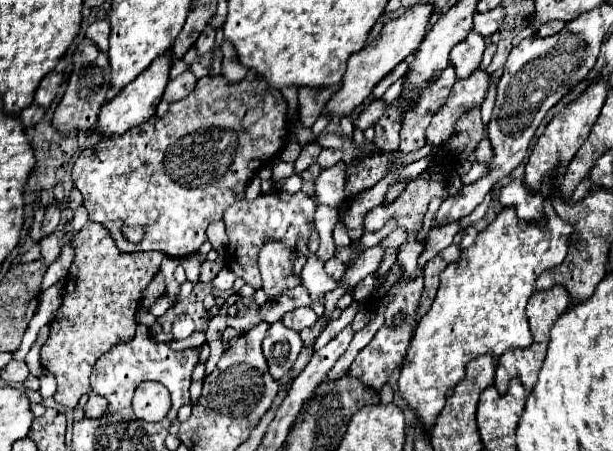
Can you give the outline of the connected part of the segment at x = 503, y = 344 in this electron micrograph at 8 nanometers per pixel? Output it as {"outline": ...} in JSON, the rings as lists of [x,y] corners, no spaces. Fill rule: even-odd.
{"outline":[[[547,199],[547,225],[533,225],[517,219],[513,207],[503,209],[495,217],[493,223],[489,223],[477,237],[477,243],[473,243],[471,249],[465,249],[459,257],[459,261],[451,263],[441,273],[441,285],[437,289],[437,297],[431,305],[431,309],[421,317],[413,331],[413,339],[409,345],[409,351],[405,355],[401,375],[399,375],[399,395],[407,401],[411,411],[415,413],[417,421],[421,423],[423,431],[429,433],[435,425],[435,419],[445,405],[445,395],[451,391],[463,377],[465,377],[465,365],[479,357],[479,355],[493,355],[499,359],[507,349],[525,349],[533,343],[533,335],[529,331],[525,305],[529,297],[533,295],[535,279],[561,265],[567,255],[567,239],[571,235],[571,225],[561,221],[557,213],[553,211],[549,199]]]}

